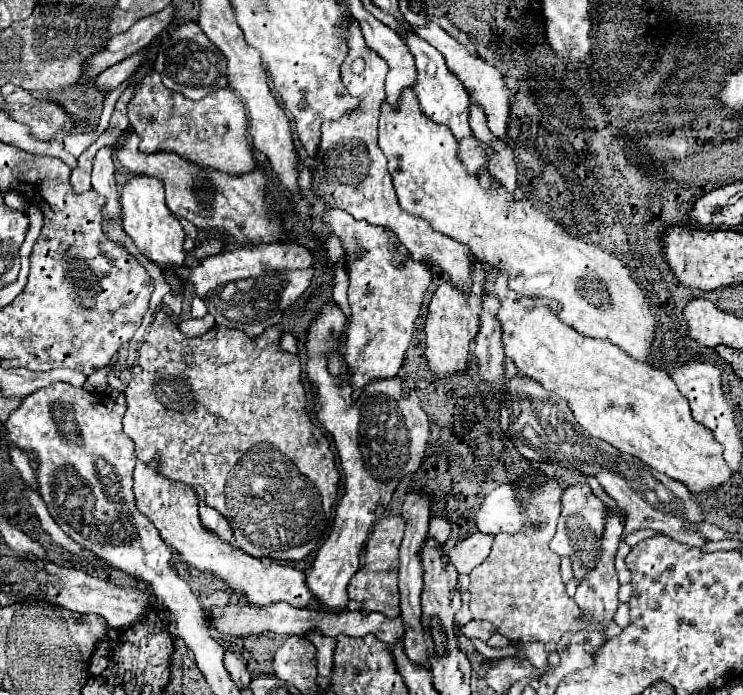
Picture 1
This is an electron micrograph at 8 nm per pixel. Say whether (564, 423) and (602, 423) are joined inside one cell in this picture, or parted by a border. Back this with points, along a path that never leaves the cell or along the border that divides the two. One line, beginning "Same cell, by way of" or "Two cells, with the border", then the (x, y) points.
Two cells, with the border (557, 397), (557, 399), (562, 399), (567, 403), (568, 408), (570, 408), (575, 416), (576, 422), (589, 435), (608, 442), (608, 444), (616, 448)

